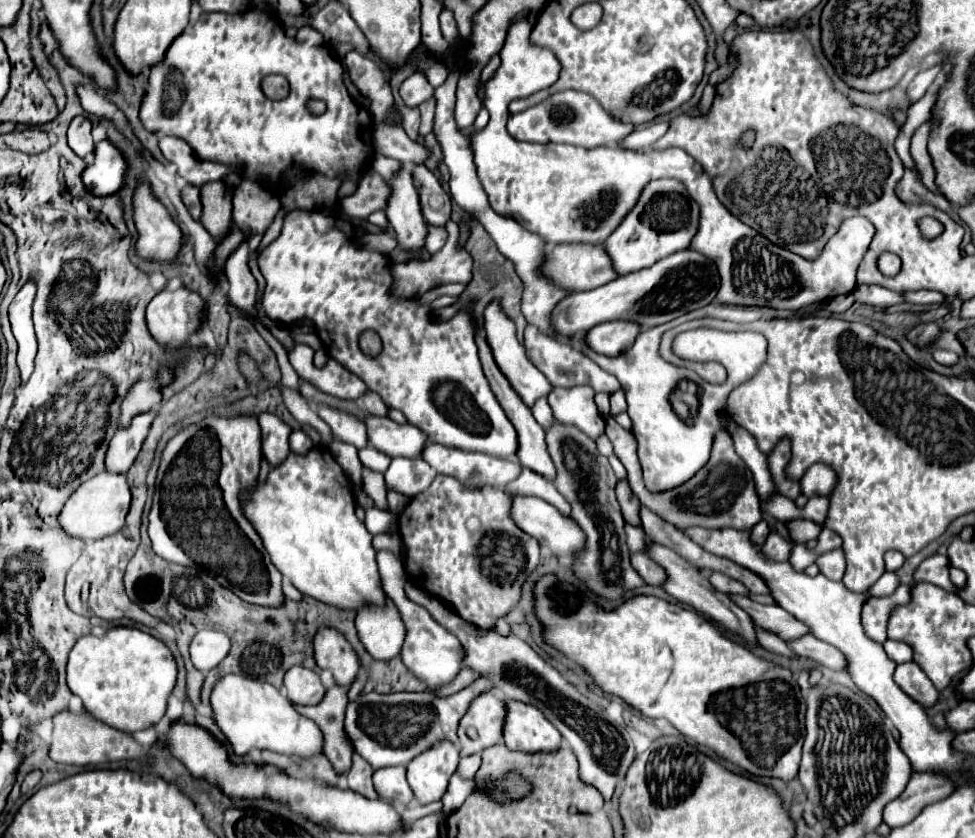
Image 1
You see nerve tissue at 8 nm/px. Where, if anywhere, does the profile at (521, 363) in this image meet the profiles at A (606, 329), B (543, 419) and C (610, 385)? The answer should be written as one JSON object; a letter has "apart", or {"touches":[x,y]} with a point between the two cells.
{"A":"apart","B":{"touches":[537,400]},"C":{"touches":[535,366]}}

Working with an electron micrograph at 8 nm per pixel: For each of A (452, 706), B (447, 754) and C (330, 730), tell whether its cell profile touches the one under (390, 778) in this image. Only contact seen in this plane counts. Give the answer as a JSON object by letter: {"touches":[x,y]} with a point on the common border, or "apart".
{"A":{"touches":[391,765]},"B":{"touches":[409,785]},"C":"apart"}

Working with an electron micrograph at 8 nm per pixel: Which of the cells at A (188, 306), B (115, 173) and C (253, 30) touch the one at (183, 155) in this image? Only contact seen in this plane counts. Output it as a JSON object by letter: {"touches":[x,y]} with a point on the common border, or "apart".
{"A":"apart","B":"apart","C":{"touches":[196,155]}}

